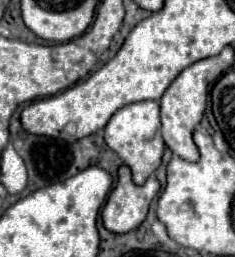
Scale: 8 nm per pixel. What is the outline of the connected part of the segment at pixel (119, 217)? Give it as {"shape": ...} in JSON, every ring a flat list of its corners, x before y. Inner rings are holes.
{"shape":[[127,166,119,168,117,186,107,196,101,210,103,226,113,234,127,234,135,230,147,216,151,200,159,192,159,180,151,176,143,186,135,186]]}

